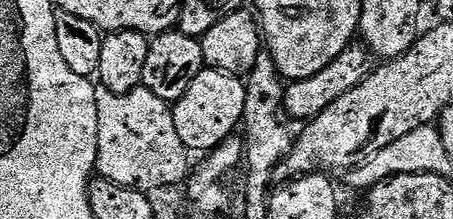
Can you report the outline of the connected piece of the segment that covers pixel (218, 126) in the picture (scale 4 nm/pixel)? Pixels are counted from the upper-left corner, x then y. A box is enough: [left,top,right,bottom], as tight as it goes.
[172,67,246,153]

